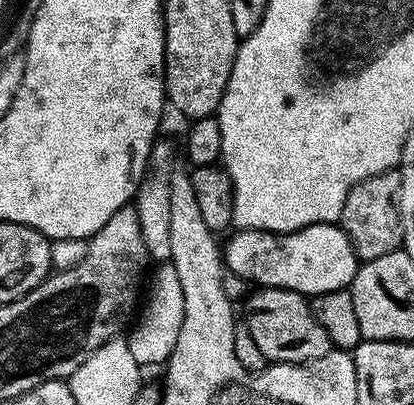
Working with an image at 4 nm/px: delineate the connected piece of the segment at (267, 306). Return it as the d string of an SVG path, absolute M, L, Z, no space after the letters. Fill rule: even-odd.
M263 286L246 302L244 325L256 340L260 352L264 352L270 364L312 364L330 353L332 347L328 332L320 328L320 320L312 316L307 295L284 288Z

